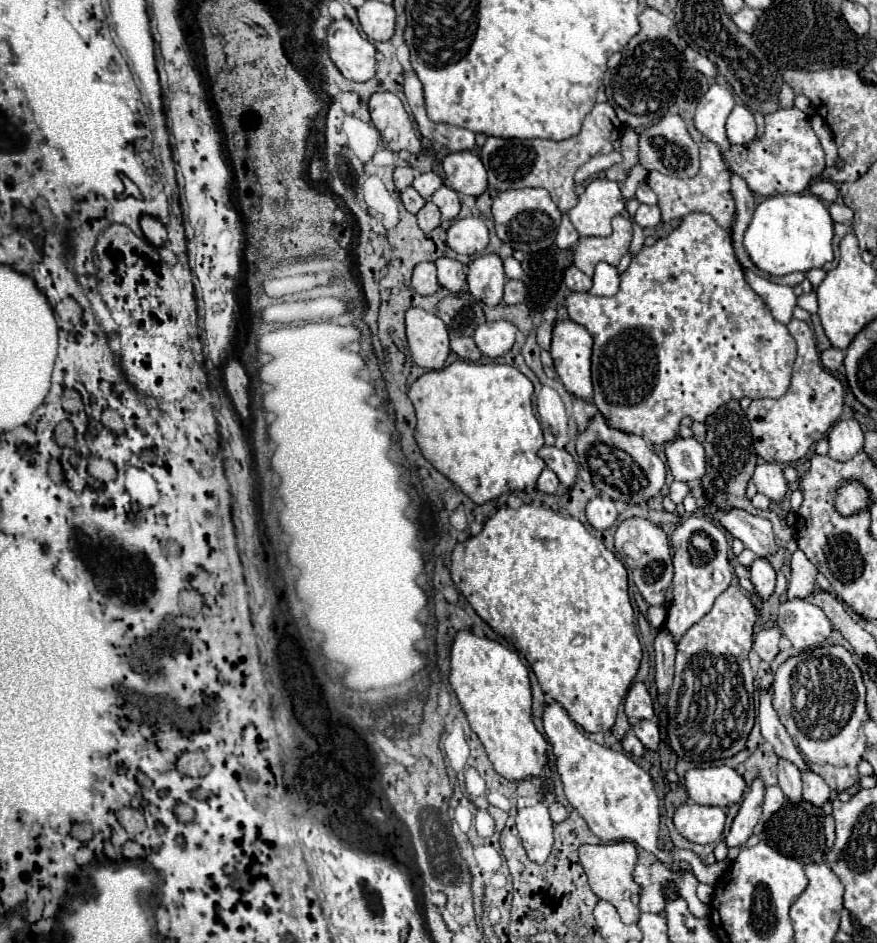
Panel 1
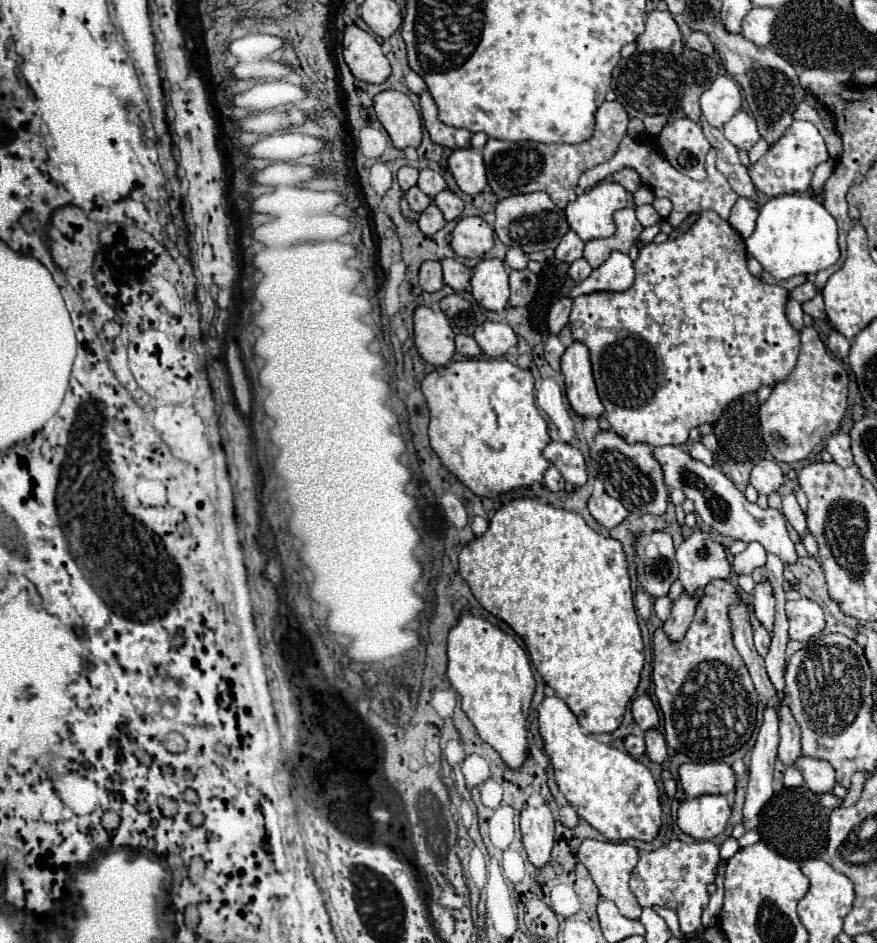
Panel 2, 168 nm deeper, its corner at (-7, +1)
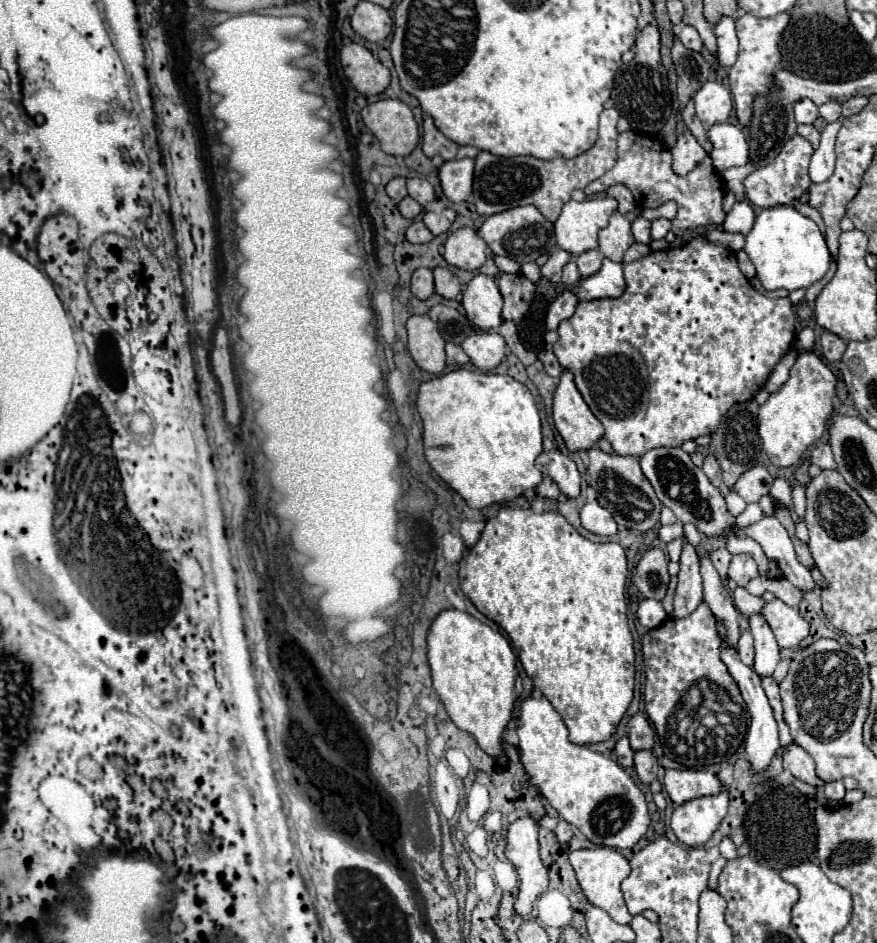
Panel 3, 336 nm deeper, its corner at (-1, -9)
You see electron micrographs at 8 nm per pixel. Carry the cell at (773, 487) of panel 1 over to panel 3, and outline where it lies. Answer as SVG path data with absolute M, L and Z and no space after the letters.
M756 465L756 467L748 469L744 475L740 475L740 479L734 485L734 491L740 493L740 497L746 503L758 503L760 497L770 493L772 483L774 483L774 479L768 473L768 469L762 465Z

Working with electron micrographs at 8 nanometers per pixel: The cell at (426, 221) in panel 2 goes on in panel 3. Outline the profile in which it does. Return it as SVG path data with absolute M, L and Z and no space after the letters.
M416 219L408 229L406 229L406 239L410 243L428 243L434 239L432 231L428 231L428 227L424 225L422 219Z

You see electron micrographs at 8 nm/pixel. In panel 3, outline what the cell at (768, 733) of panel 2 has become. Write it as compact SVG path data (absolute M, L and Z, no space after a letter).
M718 623L718 631L720 631L720 637L722 637L722 661L726 663L730 675L736 679L740 691L742 691L742 697L748 705L748 713L750 713L750 729L748 729L748 737L746 737L746 755L748 755L748 763L750 763L750 769L752 773L764 773L766 767L770 765L772 757L776 755L780 743L778 743L778 727L776 727L776 721L772 717L772 707L762 691L762 685L760 685L760 677L756 675L756 671L752 667L746 667L738 653L734 649L728 649L726 643L724 643L724 627L722 623Z

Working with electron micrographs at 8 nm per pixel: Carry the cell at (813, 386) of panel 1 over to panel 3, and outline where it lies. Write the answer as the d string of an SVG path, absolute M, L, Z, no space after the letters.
M800 351L794 367L790 369L790 379L778 393L770 395L758 413L758 433L772 465L792 467L802 459L804 451L824 435L832 417L836 381L836 375L812 351Z

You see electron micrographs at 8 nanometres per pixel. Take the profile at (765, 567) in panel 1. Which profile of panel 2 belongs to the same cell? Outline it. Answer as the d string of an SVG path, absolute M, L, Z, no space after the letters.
M770 583L756 585L754 589L754 615L762 623L762 627L772 635L774 627L774 595Z

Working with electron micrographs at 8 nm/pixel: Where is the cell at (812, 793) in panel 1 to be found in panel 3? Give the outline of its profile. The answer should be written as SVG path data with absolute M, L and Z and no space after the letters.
M792 743L788 747L788 751L784 753L784 769L788 769L796 779L822 789L826 783L816 775L816 767L814 767L814 759L796 743Z

